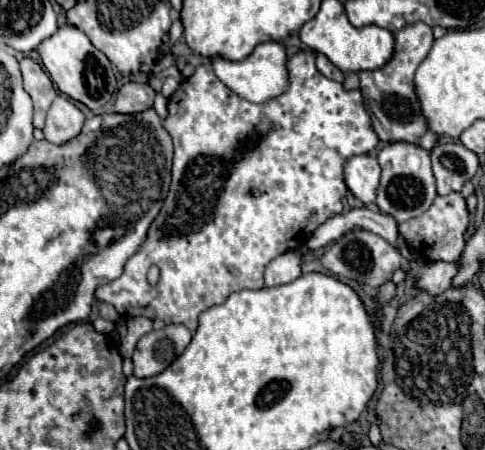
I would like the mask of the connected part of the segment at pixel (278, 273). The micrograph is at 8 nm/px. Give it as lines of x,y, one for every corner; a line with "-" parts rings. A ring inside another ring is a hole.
300,246
300,248
288,250
288,252
280,254
278,258
274,258
266,266
266,272
264,272
266,286
280,286
280,284
288,284
288,282
296,280
302,274
300,260
306,252
308,252
308,248

